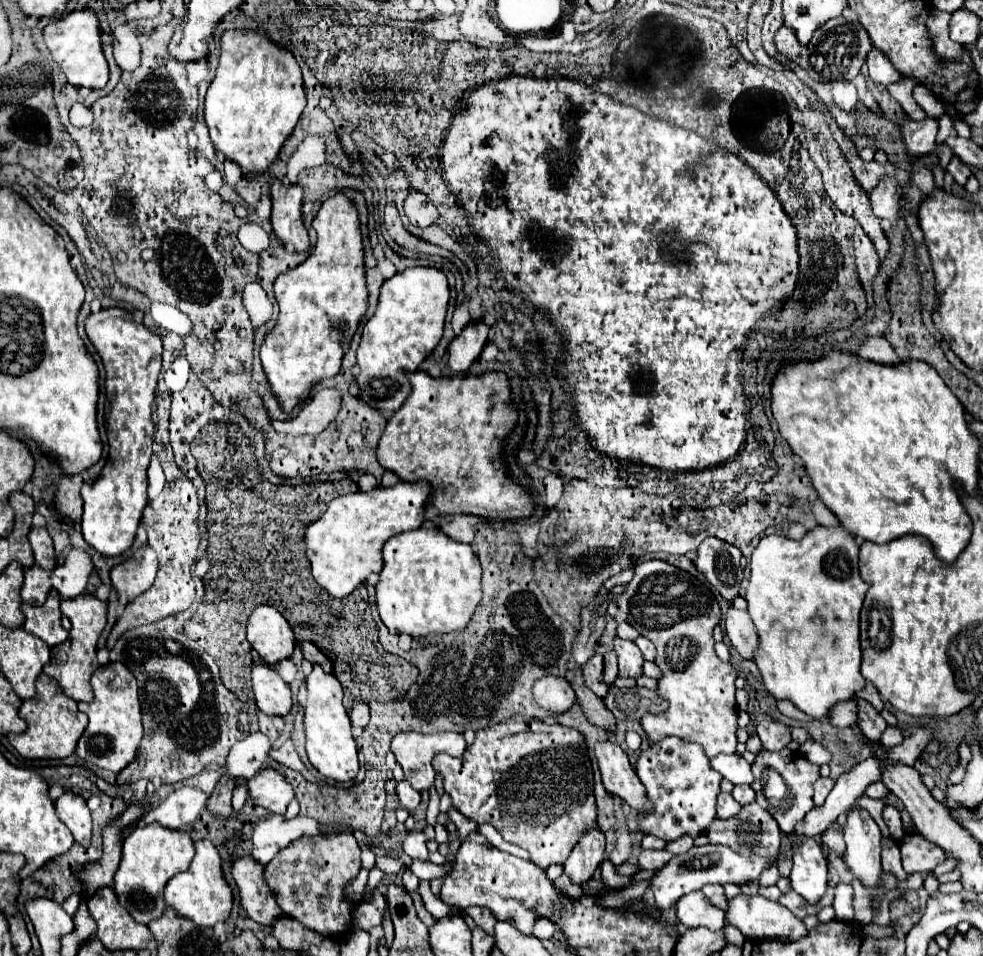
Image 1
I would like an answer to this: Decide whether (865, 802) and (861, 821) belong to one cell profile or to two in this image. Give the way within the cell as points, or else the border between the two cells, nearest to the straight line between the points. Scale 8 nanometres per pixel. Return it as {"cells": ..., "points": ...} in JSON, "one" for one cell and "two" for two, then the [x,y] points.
{"cells":"two","points":[[854,808],[864,809],[869,812],[870,816],[875,820],[876,824],[878,824],[882,833],[882,837]]}

